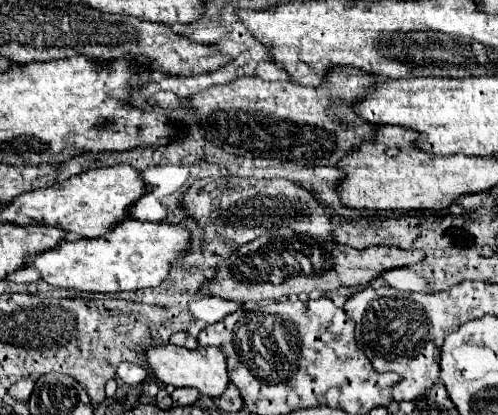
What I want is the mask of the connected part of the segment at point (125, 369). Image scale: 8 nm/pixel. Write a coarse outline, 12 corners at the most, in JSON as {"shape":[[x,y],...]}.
{"shape":[[123,362],[117,376],[127,386],[139,386],[147,370],[139,364]]}

